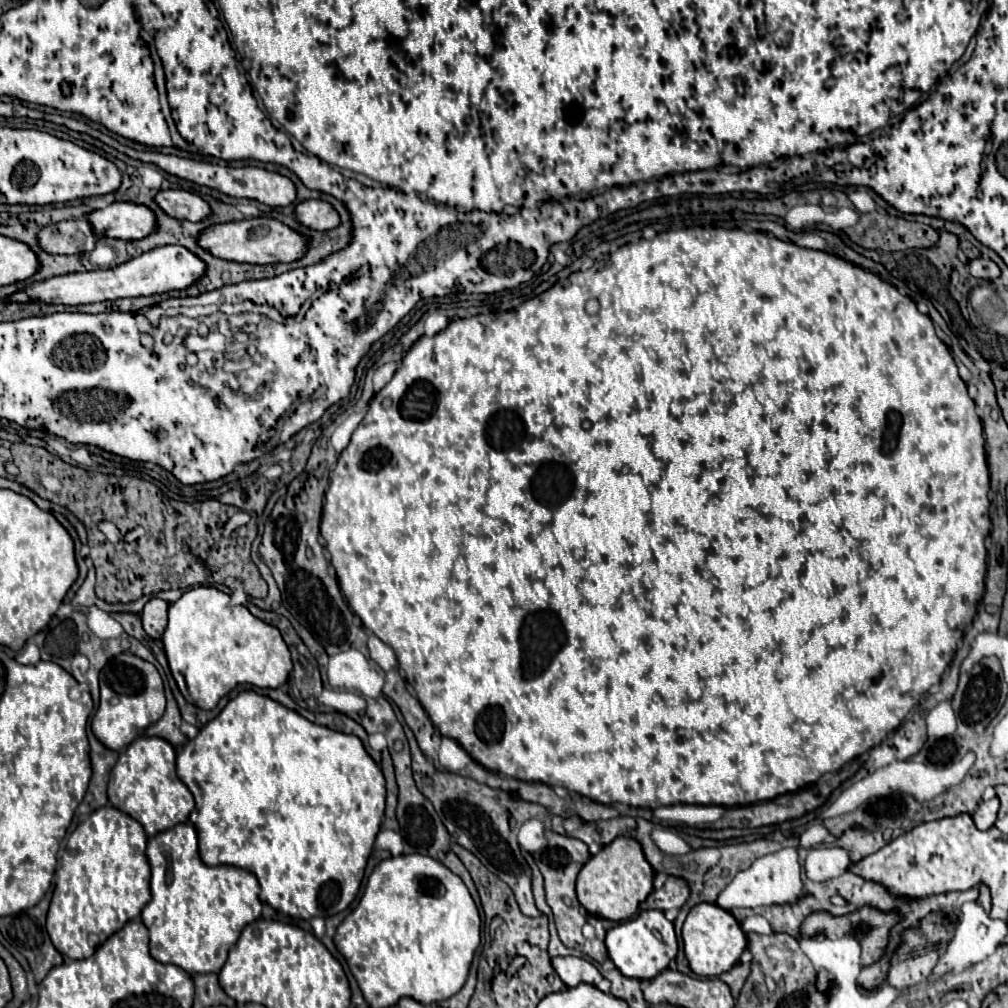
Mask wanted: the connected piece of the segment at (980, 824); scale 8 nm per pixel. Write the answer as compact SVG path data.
M989 799L989 801L981 801L977 811L973 813L973 821L977 825L977 829L985 831L989 827L995 825L997 821L997 811L999 811L999 799Z

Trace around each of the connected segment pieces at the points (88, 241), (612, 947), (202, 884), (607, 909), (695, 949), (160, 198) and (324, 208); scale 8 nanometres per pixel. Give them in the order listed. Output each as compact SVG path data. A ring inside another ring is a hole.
M69 219L41 229L39 245L47 253L71 255L81 251L93 251L97 235L87 219Z
M641 911L635 919L609 929L605 937L605 947L609 951L609 959L625 977L649 981L669 967L669 963L677 955L679 943L673 923L667 921L667 917L661 911Z
M181 823L149 837L147 857L151 863L153 899L145 905L141 917L153 941L153 959L161 963L173 963L187 973L219 973L225 965L229 949L239 939L241 929L261 917L259 883L255 875L251 871L225 863L219 867L205 865L197 853L197 829L191 823Z
M617 837L613 843L605 845L601 853L593 855L577 877L577 899L595 917L625 921L631 919L639 905L653 891L653 867L641 851L641 843L631 837Z
M699 903L689 911L685 919L683 947L693 973L701 977L719 977L737 965L741 953L747 947L747 933L729 911L717 907L715 903Z
M181 189L179 191L159 191L155 199L159 207L175 219L187 219L187 221L199 223L213 213L211 205L205 199L201 199L195 193L181 191Z
M323 199L303 201L297 205L295 213L303 225L307 225L309 229L315 229L315 231L327 231L327 229L337 227L337 223L341 223L337 209Z

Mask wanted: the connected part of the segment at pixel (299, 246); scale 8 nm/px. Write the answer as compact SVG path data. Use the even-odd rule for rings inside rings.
M257 217L257 219L235 221L235 223L213 225L201 233L199 245L221 259L231 259L239 263L255 263L255 265L291 263L305 257L309 249L309 243L305 243L305 235L301 235L299 231L271 217Z

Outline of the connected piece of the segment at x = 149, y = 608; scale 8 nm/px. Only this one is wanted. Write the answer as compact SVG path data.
M153 597L145 603L141 619L143 619L143 629L151 639L161 639L167 625L167 607L169 603L159 597Z

